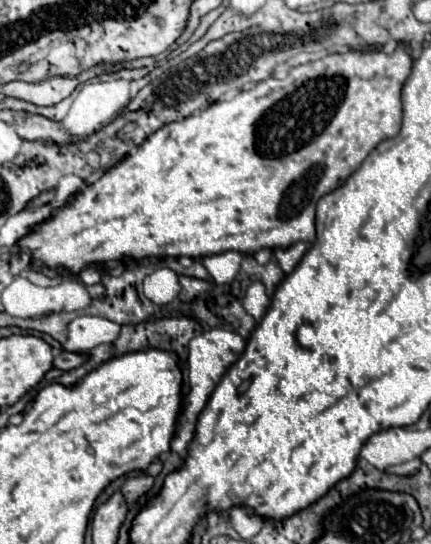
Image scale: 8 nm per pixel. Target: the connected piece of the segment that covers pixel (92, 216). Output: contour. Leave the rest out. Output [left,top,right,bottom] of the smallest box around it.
[16,46,412,276]

